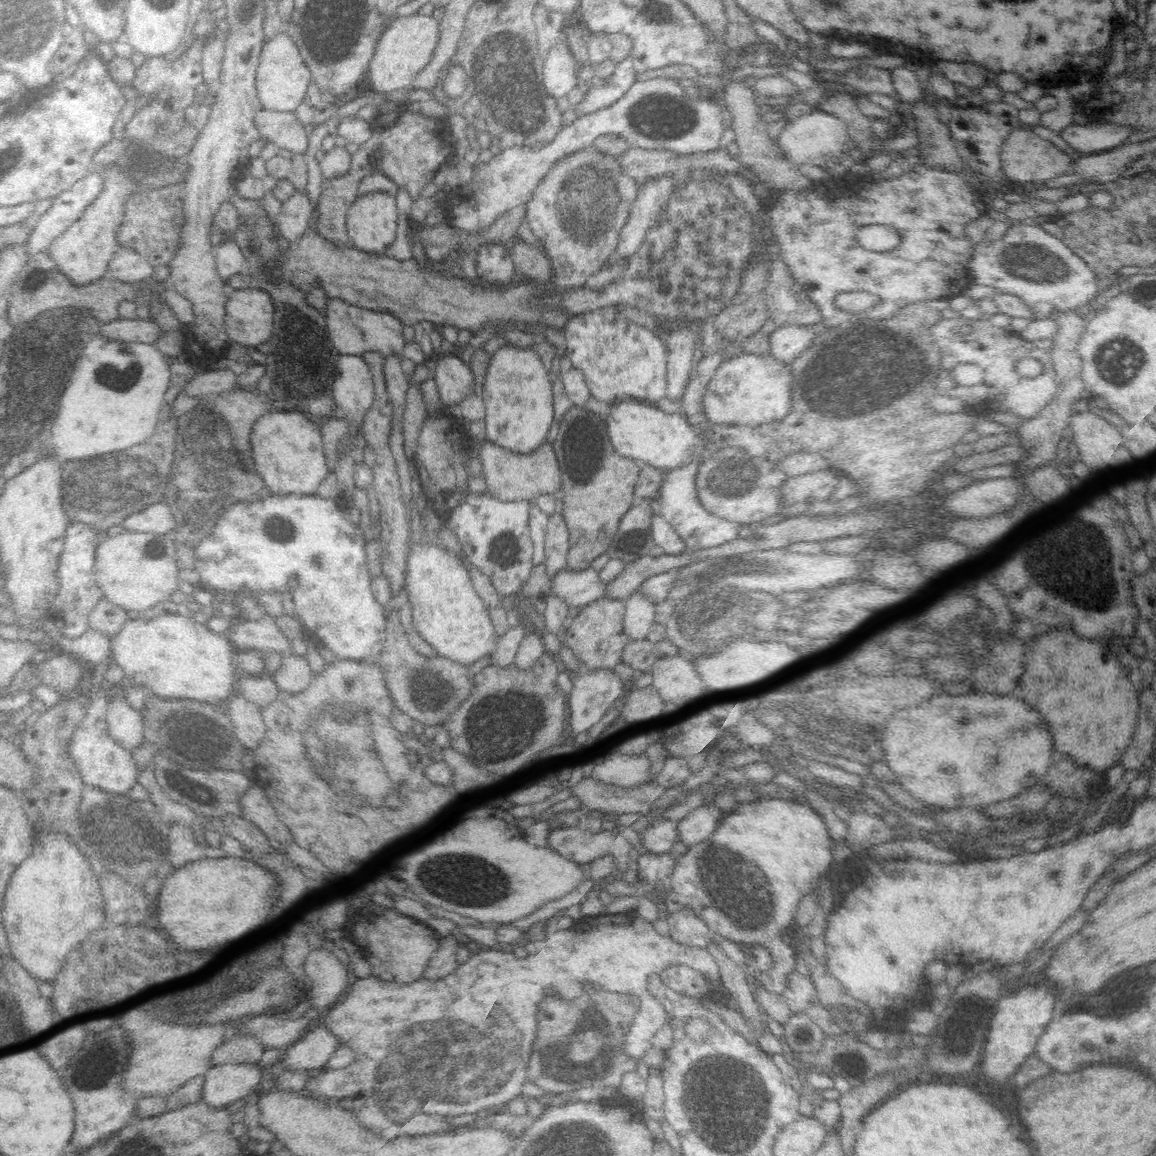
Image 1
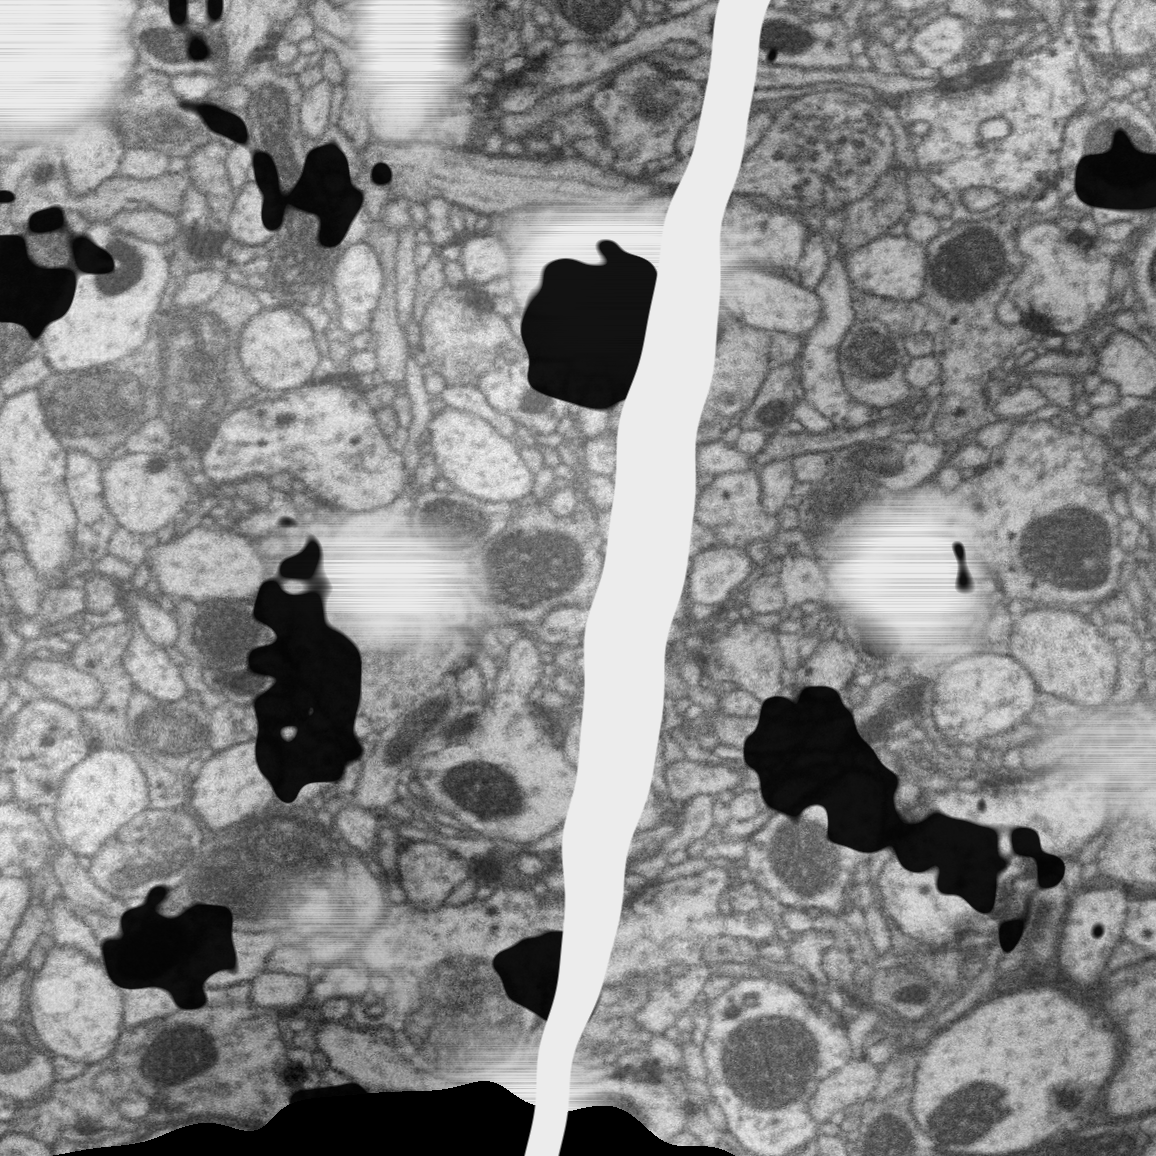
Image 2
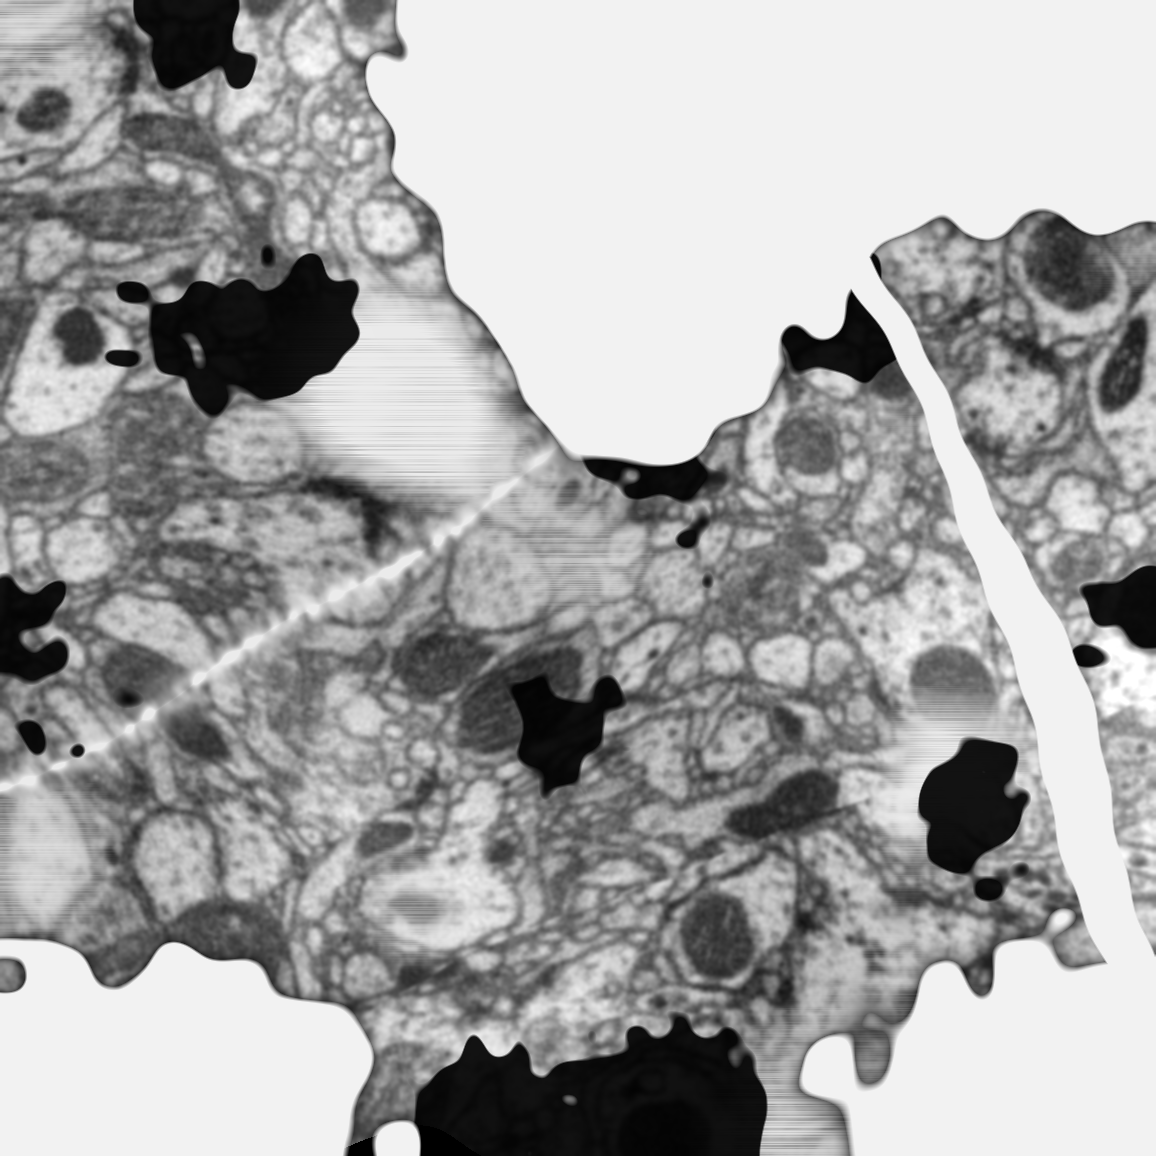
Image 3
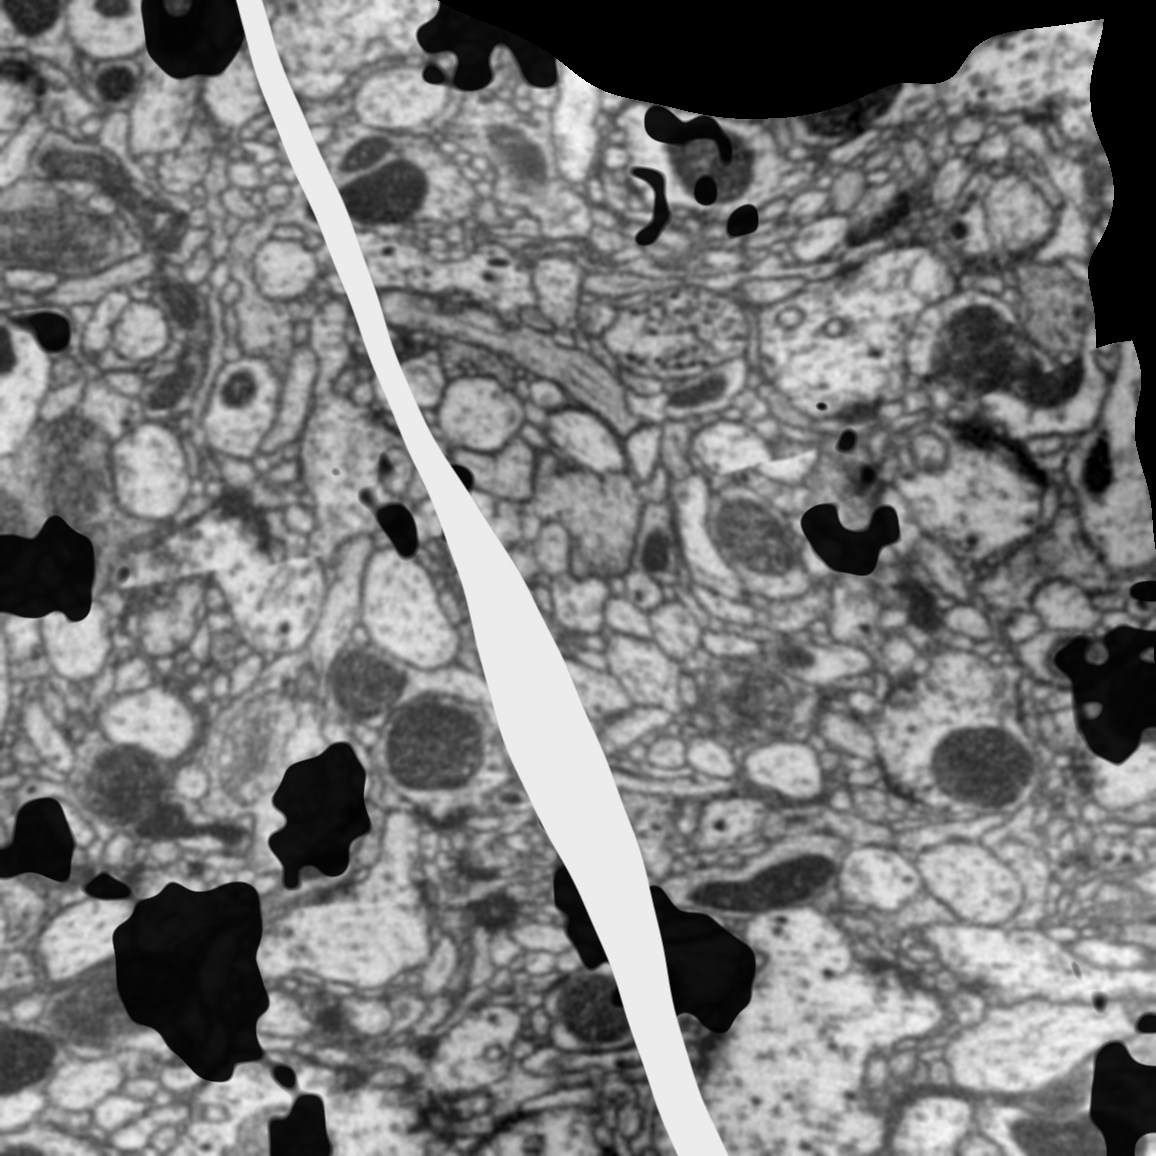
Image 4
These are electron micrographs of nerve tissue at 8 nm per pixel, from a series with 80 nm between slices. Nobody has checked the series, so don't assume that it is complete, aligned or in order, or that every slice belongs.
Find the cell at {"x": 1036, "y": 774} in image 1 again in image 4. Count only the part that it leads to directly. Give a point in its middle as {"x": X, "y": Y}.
{"x": 878, "y": 877}

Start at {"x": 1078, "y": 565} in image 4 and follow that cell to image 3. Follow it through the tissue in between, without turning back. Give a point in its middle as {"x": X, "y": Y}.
{"x": 1083, "y": 454}

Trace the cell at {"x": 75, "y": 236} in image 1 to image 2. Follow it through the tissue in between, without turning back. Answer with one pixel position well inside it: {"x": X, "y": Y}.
{"x": 92, "y": 154}

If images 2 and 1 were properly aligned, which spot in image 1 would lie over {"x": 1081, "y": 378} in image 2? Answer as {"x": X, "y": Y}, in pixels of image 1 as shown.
{"x": 1063, "y": 466}

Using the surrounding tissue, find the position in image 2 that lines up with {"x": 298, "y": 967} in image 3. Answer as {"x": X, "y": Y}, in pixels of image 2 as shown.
{"x": 352, "y": 865}

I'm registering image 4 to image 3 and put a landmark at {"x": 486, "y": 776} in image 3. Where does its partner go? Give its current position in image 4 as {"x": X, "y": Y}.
{"x": 408, "y": 809}

